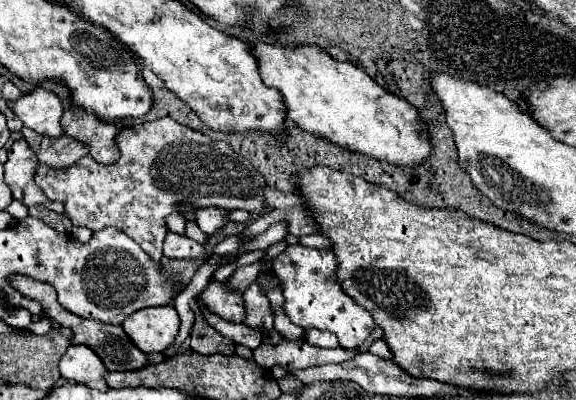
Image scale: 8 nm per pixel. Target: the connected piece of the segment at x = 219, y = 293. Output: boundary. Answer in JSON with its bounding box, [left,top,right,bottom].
[199,282,245,322]

